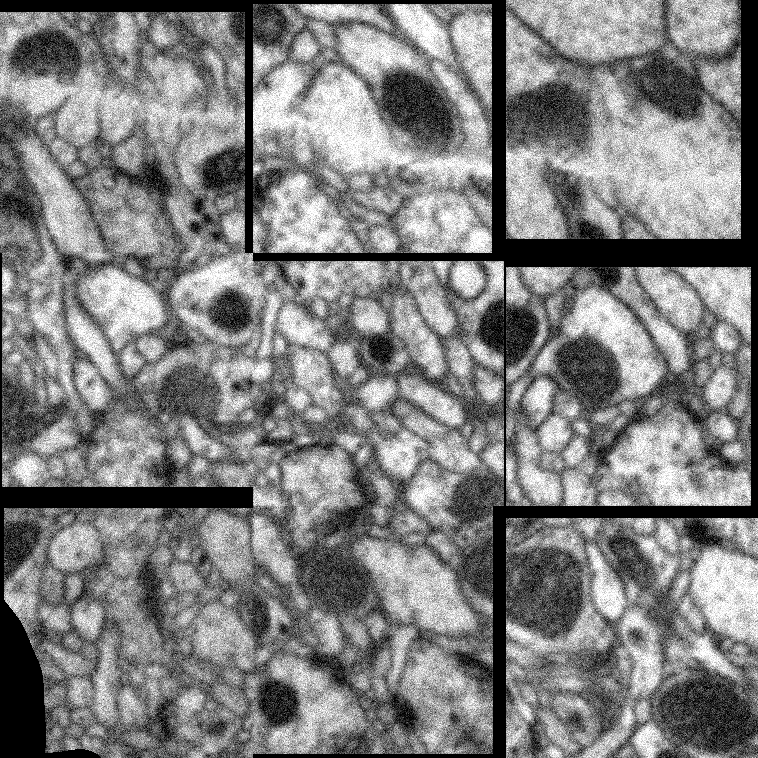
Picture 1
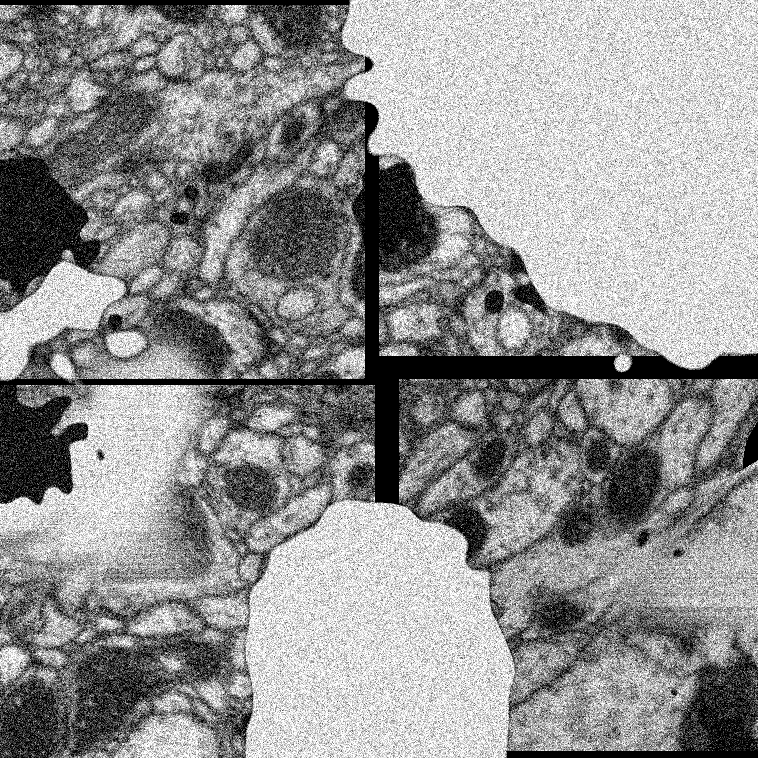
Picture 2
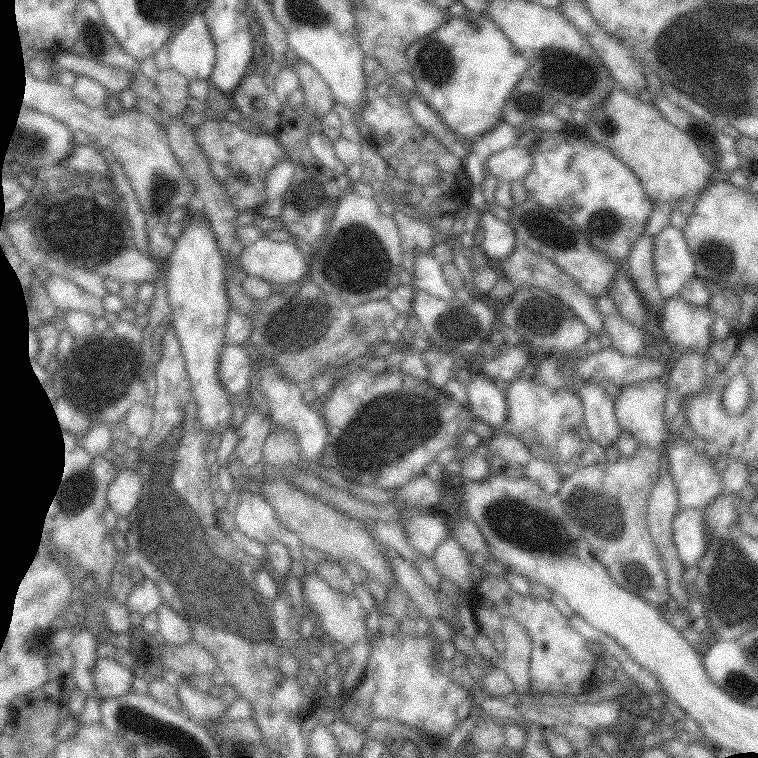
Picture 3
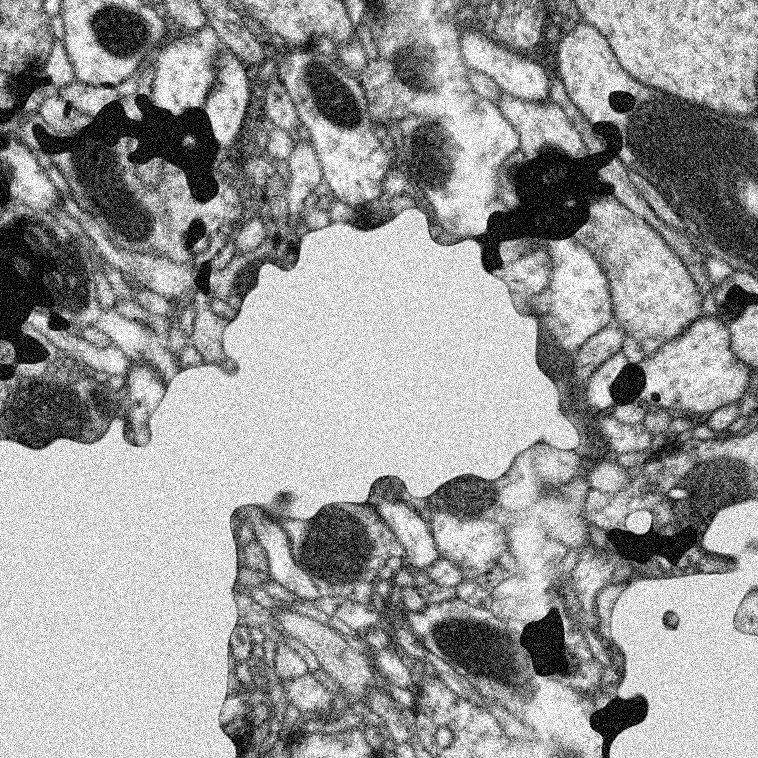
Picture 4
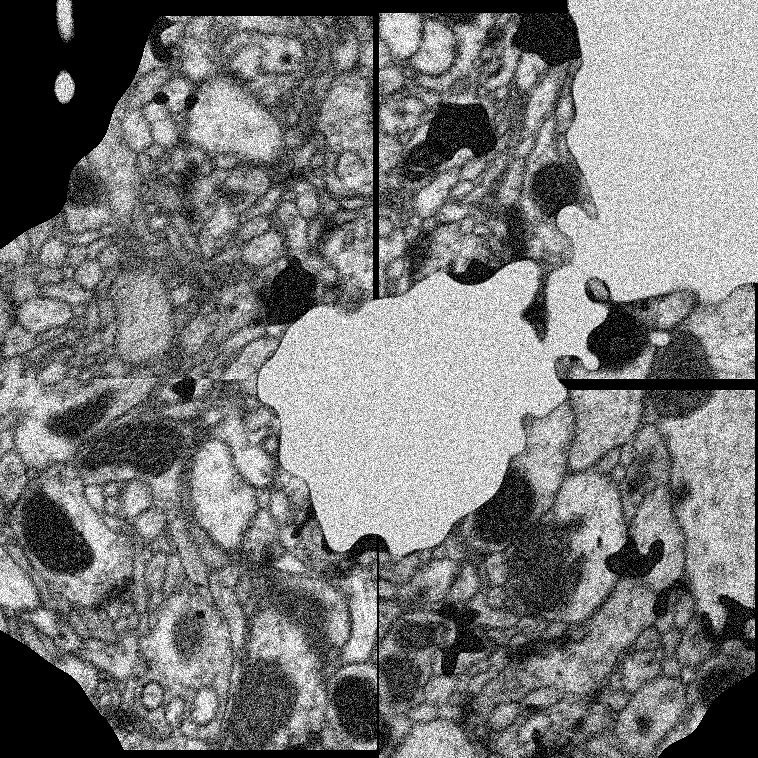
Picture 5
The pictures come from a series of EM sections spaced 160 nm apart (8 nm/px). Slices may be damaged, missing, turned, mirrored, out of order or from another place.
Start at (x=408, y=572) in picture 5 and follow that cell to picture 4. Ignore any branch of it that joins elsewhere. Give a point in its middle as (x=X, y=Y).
(x=562, y=508)

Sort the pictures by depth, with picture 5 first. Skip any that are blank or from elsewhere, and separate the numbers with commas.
5, 1, 2, 3, 4

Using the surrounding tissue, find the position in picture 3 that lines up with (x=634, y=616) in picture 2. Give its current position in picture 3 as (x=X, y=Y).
(x=711, y=99)

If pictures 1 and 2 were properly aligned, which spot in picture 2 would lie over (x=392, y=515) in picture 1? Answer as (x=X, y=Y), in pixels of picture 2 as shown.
(x=212, y=413)

